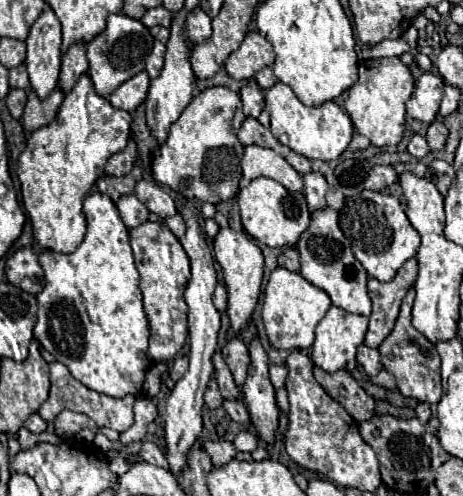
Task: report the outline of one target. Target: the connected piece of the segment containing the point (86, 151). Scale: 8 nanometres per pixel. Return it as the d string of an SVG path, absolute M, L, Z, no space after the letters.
M84 73L64 97L54 121L30 135L26 149L18 157L18 179L22 183L24 209L30 215L34 239L42 247L72 253L82 243L86 233L82 201L94 181L104 173L110 155L126 147L130 125L130 113L112 107L108 99L100 97Z

